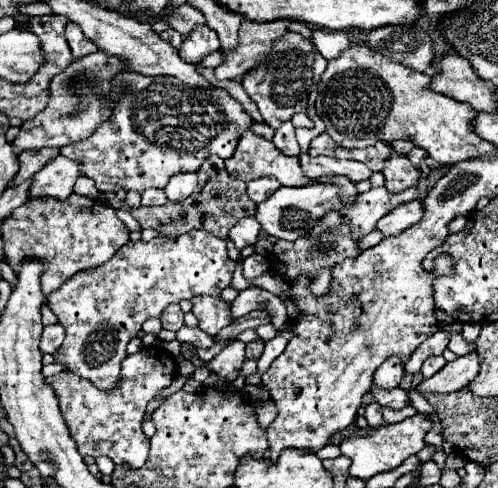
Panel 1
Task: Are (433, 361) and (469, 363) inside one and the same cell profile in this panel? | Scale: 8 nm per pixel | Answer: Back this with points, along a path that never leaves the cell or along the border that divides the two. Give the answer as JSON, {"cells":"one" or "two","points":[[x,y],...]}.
{"cells":"two","points":[[425,379],[435,376],[436,372],[439,372],[447,363]]}

